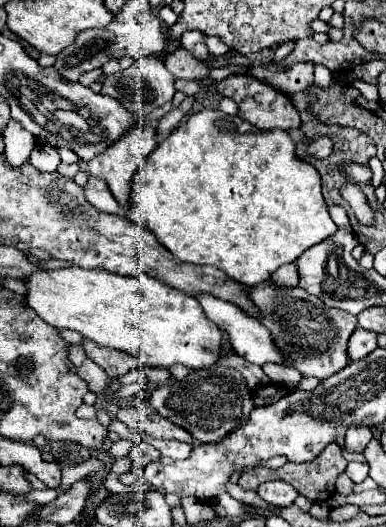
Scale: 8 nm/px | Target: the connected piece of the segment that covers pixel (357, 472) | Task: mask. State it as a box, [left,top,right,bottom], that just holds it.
[345,461,367,483]

